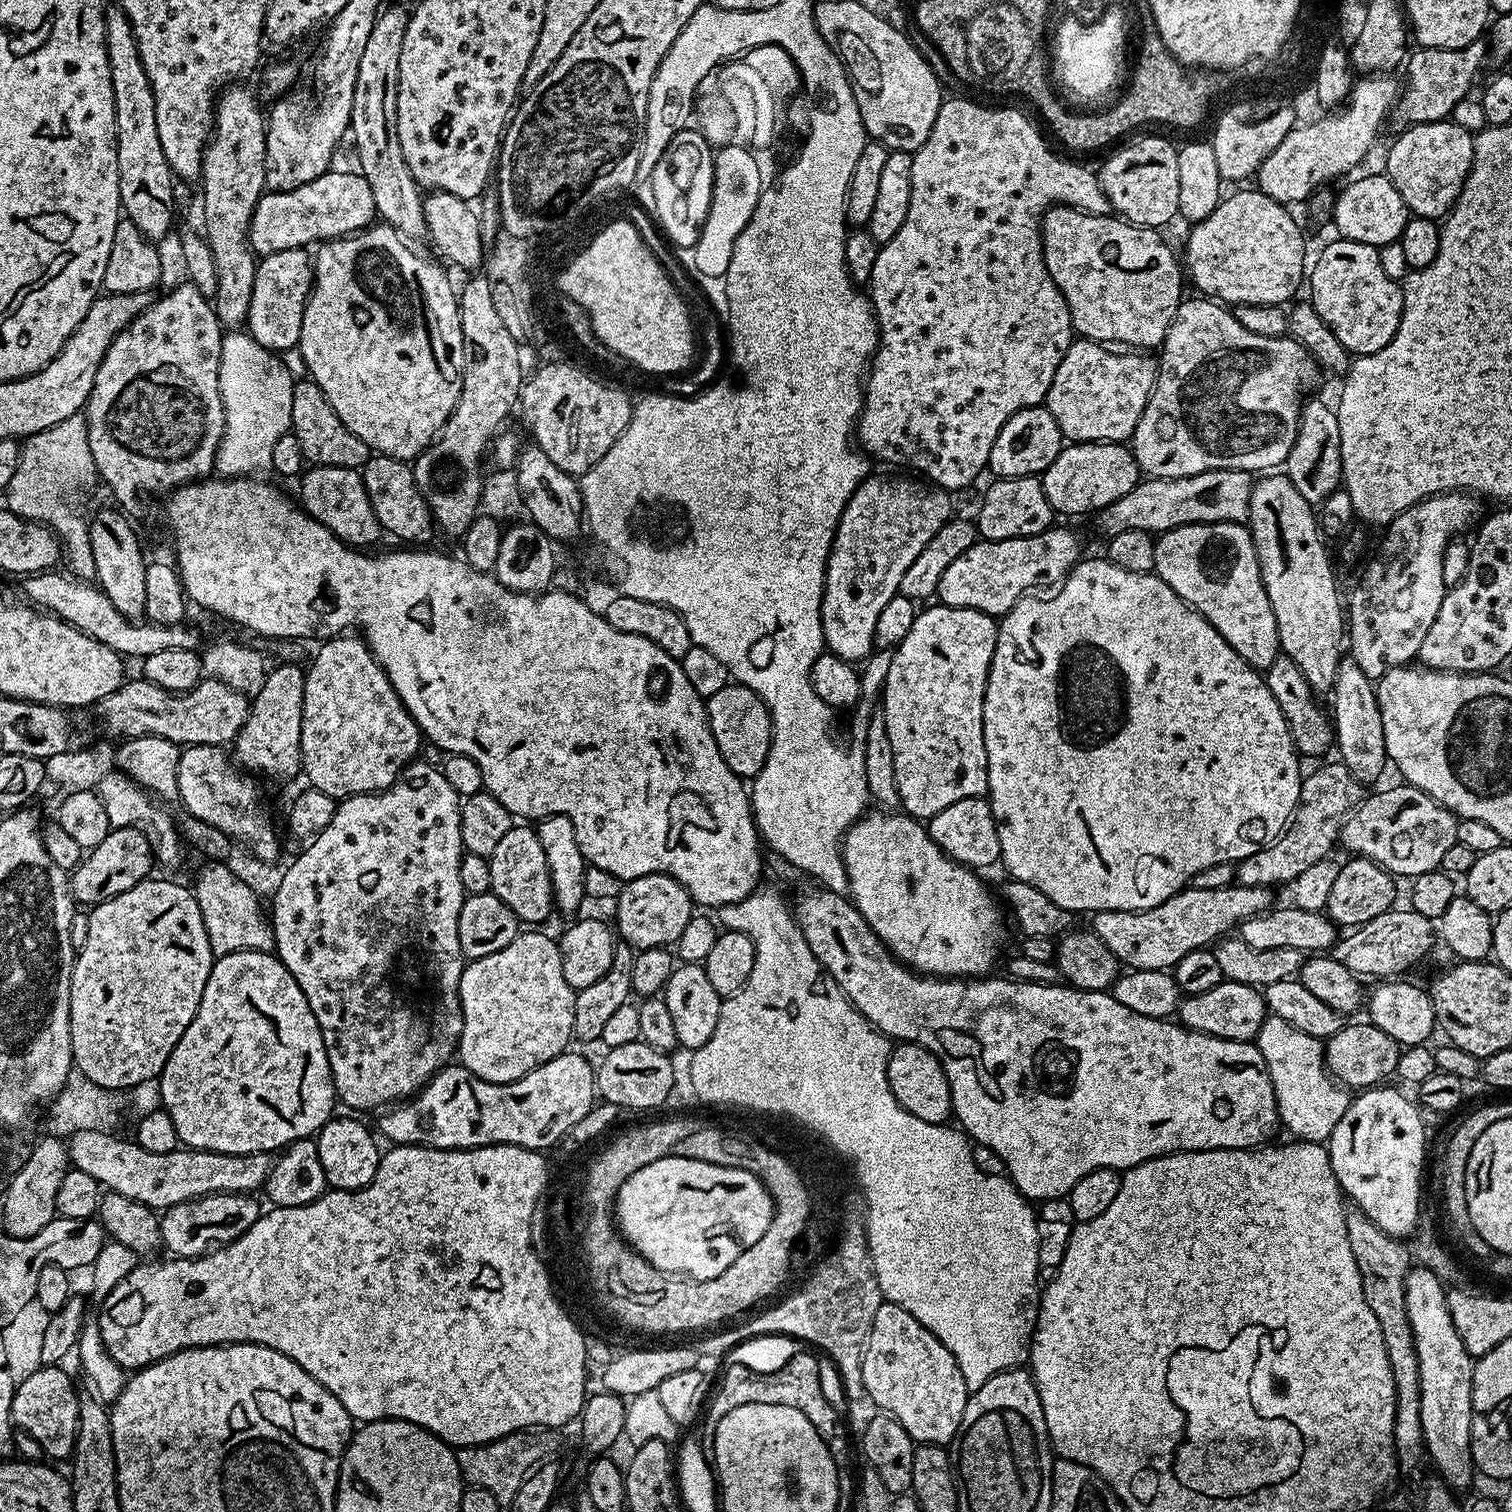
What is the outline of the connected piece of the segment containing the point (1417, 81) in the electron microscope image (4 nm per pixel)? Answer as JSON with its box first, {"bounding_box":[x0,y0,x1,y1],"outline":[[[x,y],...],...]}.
{"bounding_box":[1394,39,1489,126],"outline":[[[1478,39],[1465,48],[1417,47],[1415,51],[1406,60],[1408,81],[1399,89],[1394,116],[1397,116],[1404,126],[1449,119],[1453,115],[1451,112],[1459,106],[1460,99],[1471,90],[1484,59],[1489,59],[1489,45],[1483,39]]]}

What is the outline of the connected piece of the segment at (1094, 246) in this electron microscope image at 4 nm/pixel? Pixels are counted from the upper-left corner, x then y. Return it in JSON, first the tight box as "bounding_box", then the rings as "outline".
{"bounding_box":[1040,203,1182,350],"outline":[[[1057,203],[1040,221],[1040,241],[1044,243],[1044,261],[1050,278],[1058,286],[1072,315],[1072,327],[1083,339],[1099,340],[1112,346],[1131,346],[1136,350],[1159,349],[1164,335],[1176,317],[1180,296],[1182,264],[1176,261],[1172,248],[1155,228],[1142,228],[1115,215],[1095,216],[1080,208]]]}

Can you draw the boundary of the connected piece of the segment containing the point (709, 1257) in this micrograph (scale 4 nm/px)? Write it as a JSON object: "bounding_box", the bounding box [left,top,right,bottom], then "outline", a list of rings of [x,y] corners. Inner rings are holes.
{"bounding_box":[618,1154,774,1280],"outline":[[[665,1154],[654,1162],[644,1164],[628,1177],[618,1188],[619,1195],[628,1199],[624,1212],[628,1215],[627,1243],[660,1272],[665,1274],[683,1274],[688,1278],[709,1280],[718,1278],[738,1254],[747,1248],[755,1248],[758,1238],[766,1234],[772,1221],[774,1201],[764,1183],[745,1168],[727,1168],[724,1164],[713,1164],[710,1160],[691,1160],[675,1154]],[[657,1208],[664,1212],[664,1221],[656,1224],[644,1240],[648,1228],[644,1219],[648,1212]]]}

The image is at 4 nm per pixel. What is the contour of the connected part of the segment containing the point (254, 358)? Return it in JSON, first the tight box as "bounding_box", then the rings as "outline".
{"bounding_box":[216,330,294,478],"outline":[[[232,330],[223,337],[220,356],[220,397],[224,403],[224,437],[216,453],[217,473],[228,478],[241,474],[256,474],[259,468],[267,469],[272,462],[272,447],[292,426],[292,386],[294,376],[279,360],[275,351],[263,348],[251,334],[244,330]]]}

